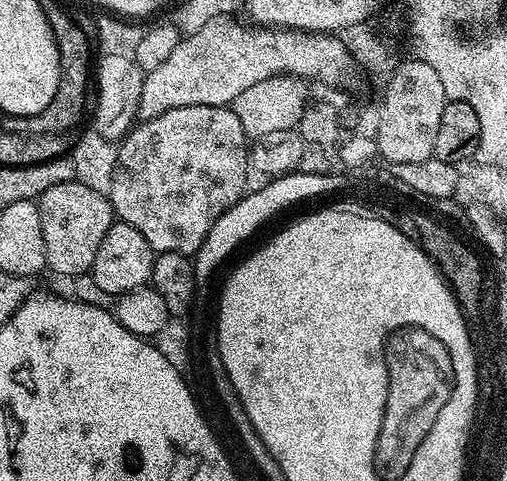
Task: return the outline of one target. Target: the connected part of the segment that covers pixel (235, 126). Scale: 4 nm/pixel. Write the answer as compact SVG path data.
M184 106L183 108L171 108L159 116L155 116L146 122L138 121L132 130L122 138L117 146L117 167L111 180L111 190L108 192L109 202L113 205L113 213L118 219L131 228L143 232L143 240L151 244L154 252L179 252L193 256L204 242L204 238L211 231L217 218L223 216L232 206L247 193L245 181L251 178L249 168L250 143L243 132L243 124L239 124L239 116L231 108L223 106Z

